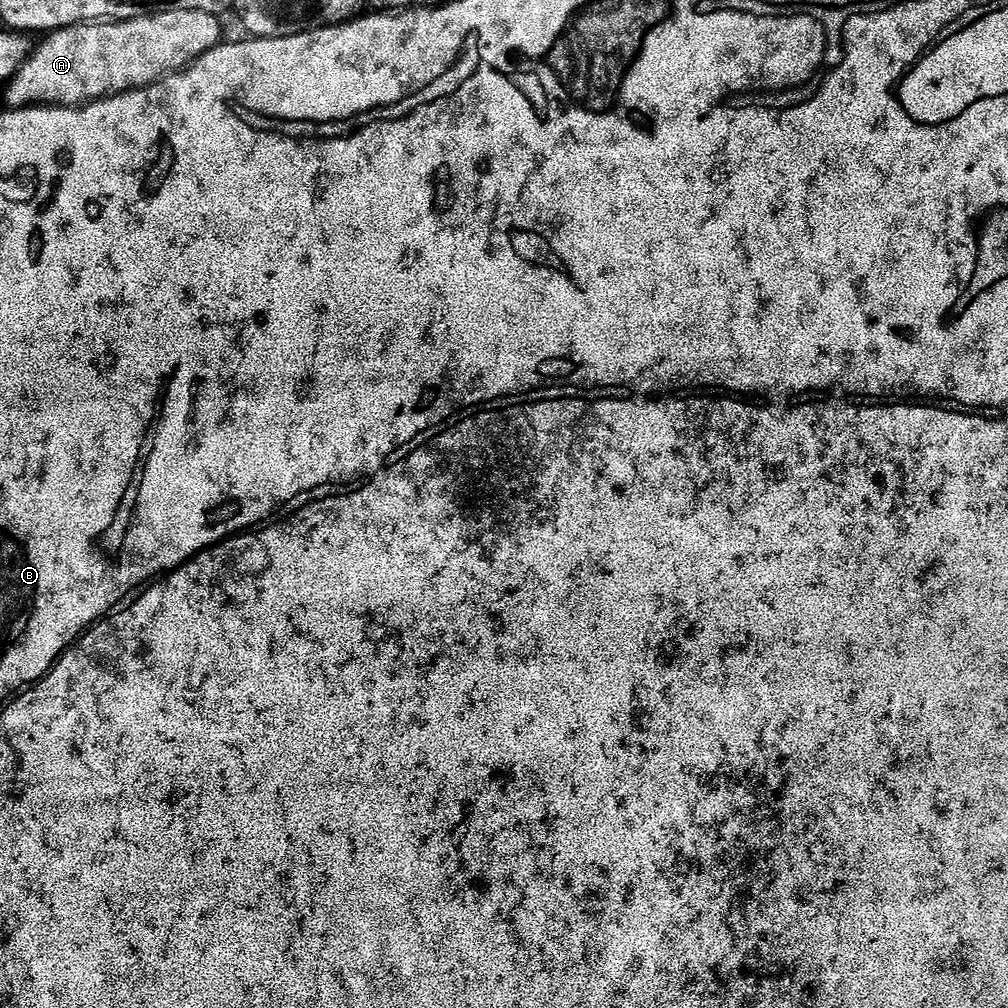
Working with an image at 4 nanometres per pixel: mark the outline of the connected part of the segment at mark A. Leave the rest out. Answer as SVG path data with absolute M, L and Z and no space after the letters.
M170 10L169 12L155 12L153 16L139 16L133 20L113 20L111 22L93 22L91 24L75 24L72 28L59 28L57 32L45 35L42 44L37 43L28 61L14 73L12 79L3 85L4 100L9 109L14 108L34 108L37 106L59 106L61 108L78 108L85 104L92 103L93 100L104 100L107 96L121 96L124 92L132 92L136 88L149 88L151 84L156 84L164 77L172 75L174 72L182 72L189 64L196 61L199 56L214 50L222 43L220 36L219 15L202 10Z

